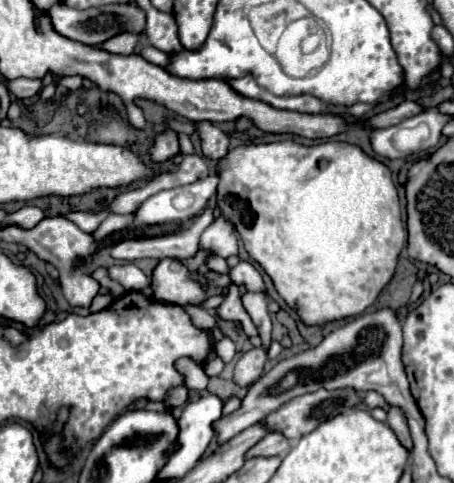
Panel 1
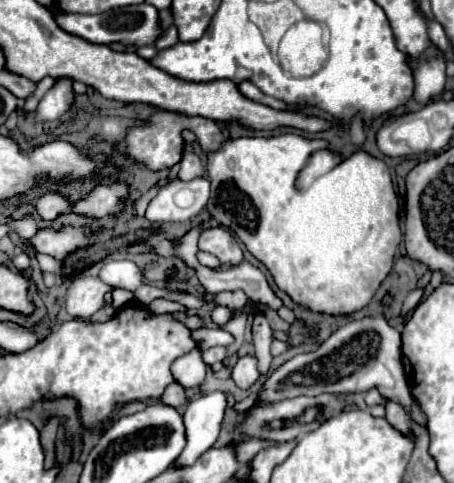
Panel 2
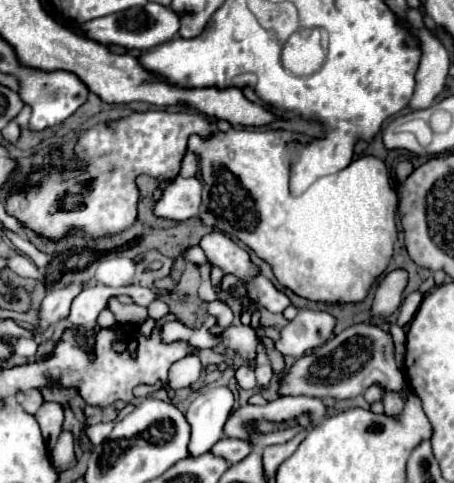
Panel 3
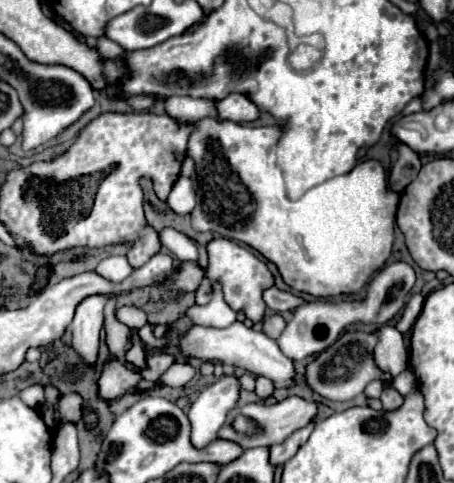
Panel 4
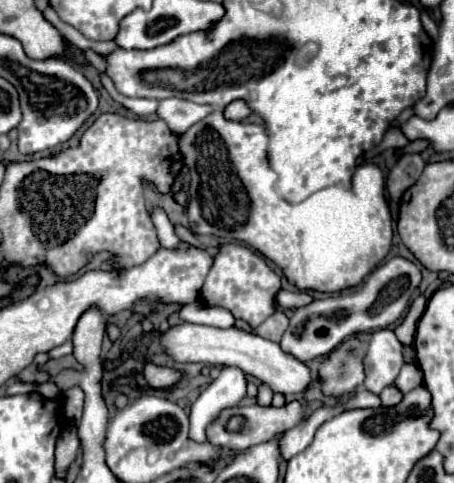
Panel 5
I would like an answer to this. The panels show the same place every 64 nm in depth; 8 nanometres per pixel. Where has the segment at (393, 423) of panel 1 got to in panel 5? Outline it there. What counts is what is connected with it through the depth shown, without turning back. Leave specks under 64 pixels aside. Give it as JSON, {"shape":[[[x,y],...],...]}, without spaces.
{"shape":[[[388,386],[380,392],[380,400],[382,400],[382,406],[396,406],[402,400],[402,392],[396,386]]]}

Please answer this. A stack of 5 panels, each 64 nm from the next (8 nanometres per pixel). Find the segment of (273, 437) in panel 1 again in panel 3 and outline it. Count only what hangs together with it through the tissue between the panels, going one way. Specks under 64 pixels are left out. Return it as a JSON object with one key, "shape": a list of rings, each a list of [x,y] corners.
{"shape":[[[222,438],[214,444],[214,448],[210,450],[214,456],[220,456],[224,460],[228,460],[230,464],[240,462],[244,456],[248,456],[248,452],[252,452],[252,446],[246,440],[238,440],[238,438]]]}

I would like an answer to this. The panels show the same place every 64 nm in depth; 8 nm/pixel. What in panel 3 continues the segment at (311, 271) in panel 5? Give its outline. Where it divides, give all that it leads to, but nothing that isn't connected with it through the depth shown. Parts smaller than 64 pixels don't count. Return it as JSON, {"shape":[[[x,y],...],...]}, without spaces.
{"shape":[[[236,130],[216,132],[208,138],[190,136],[188,150],[200,160],[200,180],[204,182],[202,204],[198,218],[218,232],[238,238],[252,248],[262,260],[266,260],[278,282],[290,288],[302,298],[314,302],[360,302],[366,298],[370,286],[380,274],[386,272],[394,252],[396,232],[396,208],[398,194],[390,184],[388,168],[374,156],[354,160],[348,168],[320,178],[302,196],[294,198],[288,190],[290,160],[286,158],[286,144],[300,138],[308,142],[308,136],[296,136],[284,130]]]}

